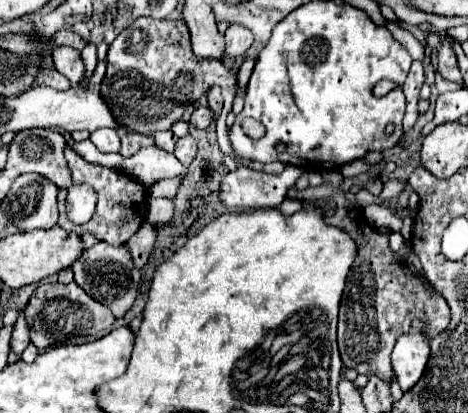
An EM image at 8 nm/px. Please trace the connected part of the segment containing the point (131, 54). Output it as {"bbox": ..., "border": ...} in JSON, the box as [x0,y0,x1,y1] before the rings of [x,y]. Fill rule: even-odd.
{"bbox":[101,18,237,156],"border":[[[137,18],[137,22],[127,26],[119,34],[119,38],[115,38],[113,44],[109,46],[107,72],[105,72],[105,78],[101,82],[101,96],[105,98],[105,104],[109,106],[109,110],[113,110],[113,116],[117,118],[117,122],[121,122],[121,126],[125,126],[125,130],[137,132],[137,134],[143,134],[143,136],[153,136],[155,132],[171,130],[171,126],[181,120],[187,106],[195,104],[213,84],[219,84],[222,89],[223,105],[228,105],[226,112],[215,119],[217,140],[219,140],[221,150],[225,154],[233,156],[231,146],[229,146],[229,138],[227,138],[229,130],[227,130],[226,117],[232,111],[233,101],[237,95],[236,74],[229,74],[229,70],[217,60],[197,58],[193,54],[191,42],[189,42],[189,30],[187,30],[183,20]],[[167,56],[173,56],[173,72],[167,68]]]}

